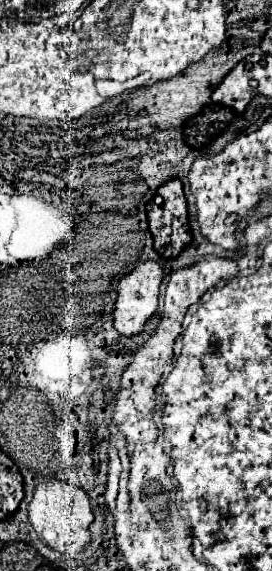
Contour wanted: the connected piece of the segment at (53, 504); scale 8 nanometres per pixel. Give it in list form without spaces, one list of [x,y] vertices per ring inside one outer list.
[[[51,476],[43,478],[35,486],[35,494],[29,504],[29,522],[33,524],[33,530],[39,534],[43,544],[63,554],[75,554],[81,552],[91,540],[87,528],[93,522],[93,512],[89,506],[89,498],[81,486],[73,486],[67,480]]]

